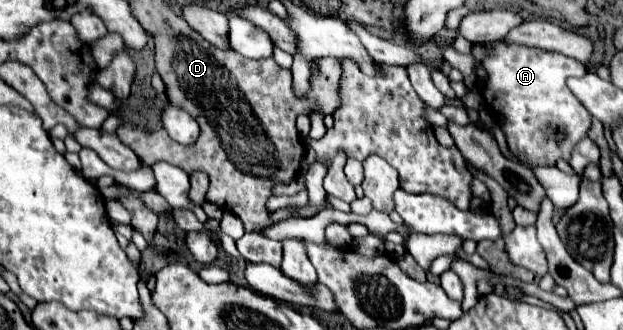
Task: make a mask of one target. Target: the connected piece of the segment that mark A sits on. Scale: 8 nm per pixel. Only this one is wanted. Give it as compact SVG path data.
M495 42L491 48L491 56L483 60L483 68L487 70L487 82L483 86L483 98L487 106L493 110L495 116L503 116L503 132L507 136L507 144L511 152L521 160L523 166L555 166L559 158L569 160L573 146L587 136L587 130L591 126L591 114L583 108L583 104L573 96L573 92L567 88L565 80L568 77L581 77L587 68L559 52L539 50L539 48L519 48L513 44L507 48L501 42Z

